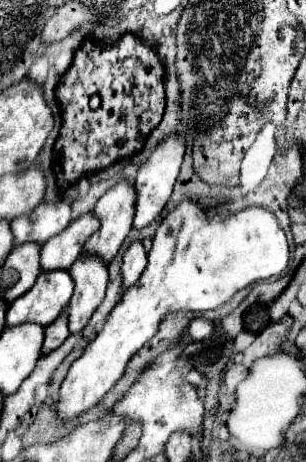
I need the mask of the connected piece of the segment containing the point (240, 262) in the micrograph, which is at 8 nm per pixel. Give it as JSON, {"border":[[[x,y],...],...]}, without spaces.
{"border":[[[183,198],[183,202],[171,210],[163,222],[159,224],[153,246],[149,250],[149,262],[143,270],[137,284],[127,288],[113,310],[109,312],[103,330],[95,336],[95,340],[85,348],[79,360],[73,362],[65,382],[61,384],[61,394],[57,402],[57,412],[61,418],[75,418],[81,412],[87,412],[91,406],[95,406],[123,376],[123,370],[131,356],[157,332],[159,322],[165,314],[177,312],[177,310],[195,310],[195,312],[207,312],[215,310],[231,296],[257,282],[267,280],[271,276],[277,276],[285,270],[289,260],[289,246],[283,228],[279,226],[275,214],[265,206],[247,206],[243,210],[231,212],[225,206],[225,200],[209,198],[209,202],[193,202],[191,198]]]}

